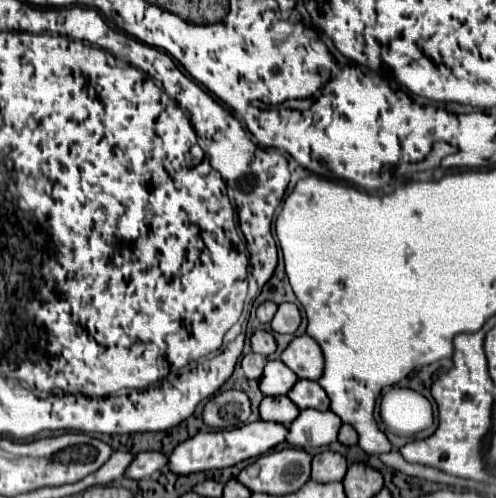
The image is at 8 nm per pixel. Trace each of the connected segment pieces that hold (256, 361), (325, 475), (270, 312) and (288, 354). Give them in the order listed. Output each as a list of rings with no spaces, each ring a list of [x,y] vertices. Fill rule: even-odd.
[[[248,353],[242,359],[242,371],[246,373],[248,379],[260,379],[264,365],[266,365],[266,357],[262,357],[258,353]]]
[[[322,451],[312,459],[312,479],[314,481],[342,481],[346,475],[346,459],[334,451]]]
[[[270,301],[260,303],[258,309],[256,309],[256,317],[258,317],[258,321],[260,321],[260,323],[270,323],[272,317],[274,317],[274,313],[276,313],[276,309],[278,309],[276,303],[270,303]]]
[[[310,335],[294,337],[294,341],[284,349],[280,359],[300,377],[300,379],[320,379],[324,373],[324,353],[320,345]]]

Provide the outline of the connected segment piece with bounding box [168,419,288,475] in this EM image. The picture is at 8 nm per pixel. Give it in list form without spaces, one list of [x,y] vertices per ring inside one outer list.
[[[254,421],[238,429],[230,431],[210,431],[210,433],[198,433],[190,437],[188,441],[180,443],[172,453],[170,453],[170,471],[178,475],[188,475],[188,473],[198,473],[198,471],[210,471],[210,469],[224,469],[232,467],[240,461],[246,461],[250,457],[258,457],[278,443],[286,441],[288,437],[288,425],[284,423],[272,423],[272,421]]]

